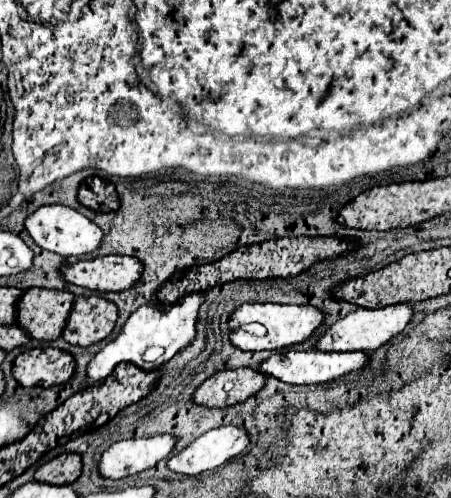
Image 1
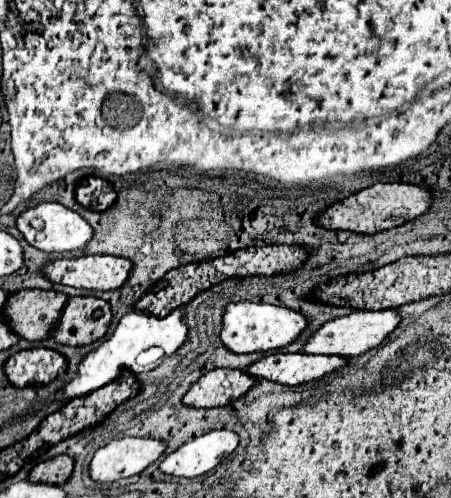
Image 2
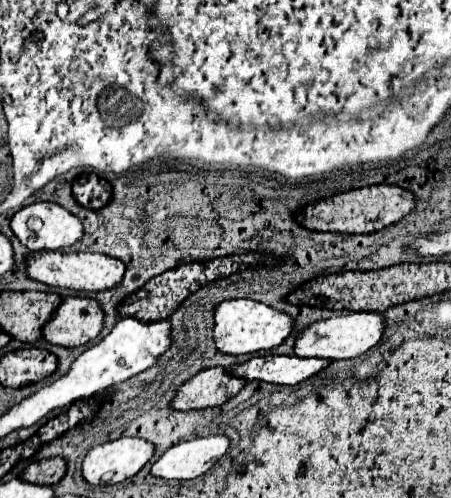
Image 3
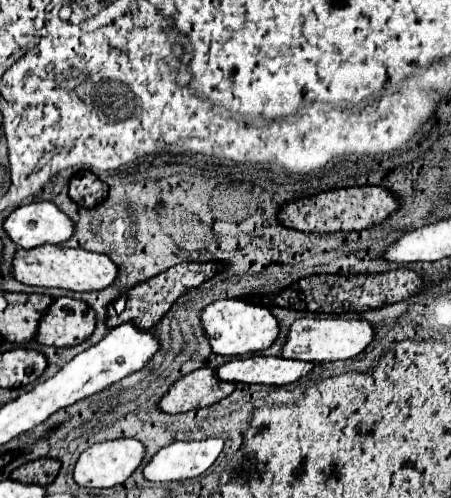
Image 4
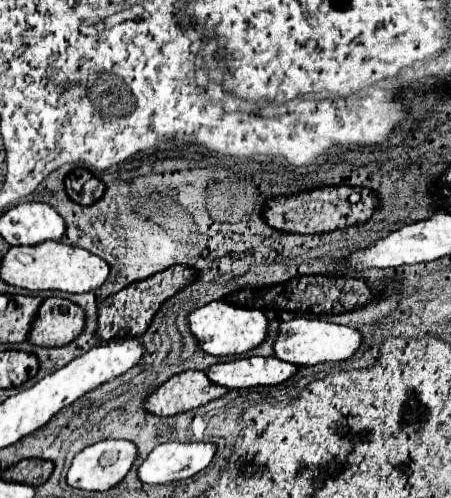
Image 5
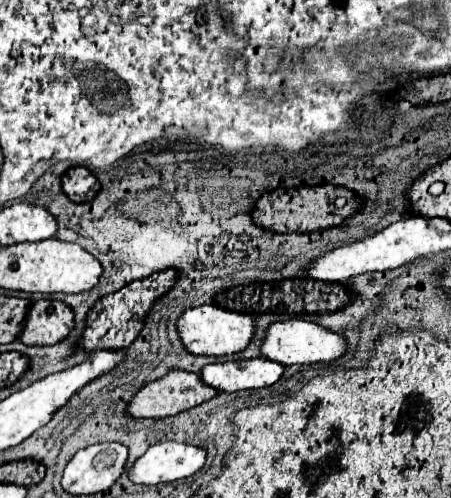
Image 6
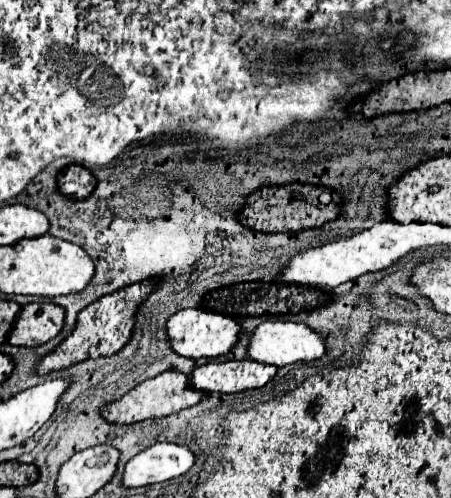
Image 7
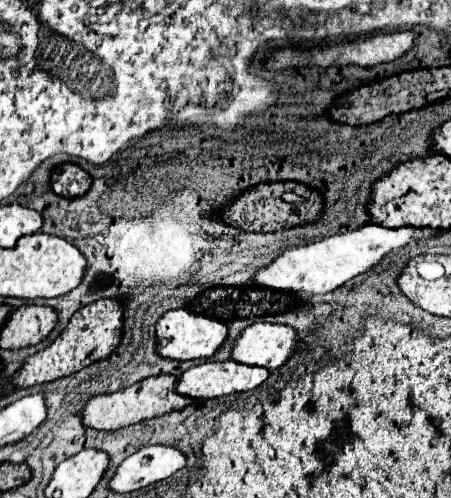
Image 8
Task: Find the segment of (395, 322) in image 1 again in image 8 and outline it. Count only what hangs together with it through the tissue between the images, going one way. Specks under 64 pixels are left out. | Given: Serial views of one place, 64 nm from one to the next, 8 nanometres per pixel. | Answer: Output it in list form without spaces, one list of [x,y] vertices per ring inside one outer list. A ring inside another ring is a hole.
[[[252,324],[236,338],[230,360],[268,370],[280,368],[298,348],[298,336],[284,324]]]

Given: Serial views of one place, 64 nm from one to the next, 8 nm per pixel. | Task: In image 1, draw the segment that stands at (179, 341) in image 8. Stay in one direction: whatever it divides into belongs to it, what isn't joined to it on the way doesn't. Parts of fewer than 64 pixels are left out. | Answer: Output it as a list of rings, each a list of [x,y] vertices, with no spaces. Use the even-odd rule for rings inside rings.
[[[242,304],[228,318],[228,340],[244,352],[256,350],[282,350],[298,344],[322,324],[324,316],[312,306],[286,306],[286,304]]]

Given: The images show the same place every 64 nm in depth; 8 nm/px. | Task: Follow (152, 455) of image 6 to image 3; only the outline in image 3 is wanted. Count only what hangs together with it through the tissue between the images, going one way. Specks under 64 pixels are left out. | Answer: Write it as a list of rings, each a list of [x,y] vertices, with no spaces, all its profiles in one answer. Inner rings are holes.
[[[224,434],[178,442],[168,448],[150,468],[150,474],[164,480],[190,480],[208,472],[228,450],[230,440]]]

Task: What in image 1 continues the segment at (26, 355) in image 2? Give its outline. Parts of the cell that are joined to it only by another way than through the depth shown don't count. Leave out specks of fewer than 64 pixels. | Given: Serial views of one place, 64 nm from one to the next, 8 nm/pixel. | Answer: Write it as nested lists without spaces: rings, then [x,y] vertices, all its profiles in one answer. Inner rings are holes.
[[[42,348],[26,350],[12,362],[12,374],[20,386],[54,386],[72,378],[74,360],[68,352],[46,348],[42,360]]]

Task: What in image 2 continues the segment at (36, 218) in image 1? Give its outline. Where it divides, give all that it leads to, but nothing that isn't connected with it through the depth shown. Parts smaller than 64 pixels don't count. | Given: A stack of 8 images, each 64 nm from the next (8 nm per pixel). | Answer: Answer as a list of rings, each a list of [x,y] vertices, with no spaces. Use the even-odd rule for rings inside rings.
[[[42,202],[34,208],[28,208],[24,210],[18,218],[16,218],[16,228],[22,232],[24,240],[38,248],[38,250],[44,250],[44,252],[72,252],[72,250],[78,250],[78,248],[84,248],[88,244],[88,240],[92,238],[92,228],[90,224],[80,216],[76,214],[74,210],[58,204],[58,202]],[[32,218],[40,218],[44,222],[44,228],[42,230],[34,230],[30,226],[30,220]]]

